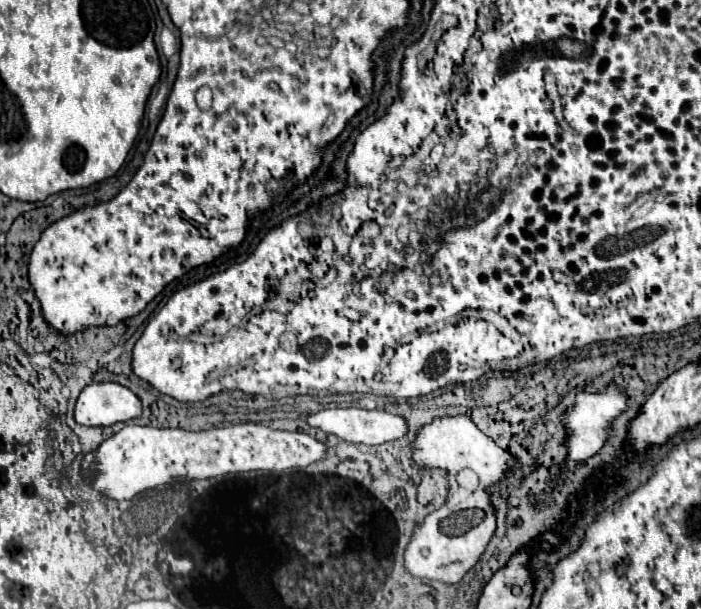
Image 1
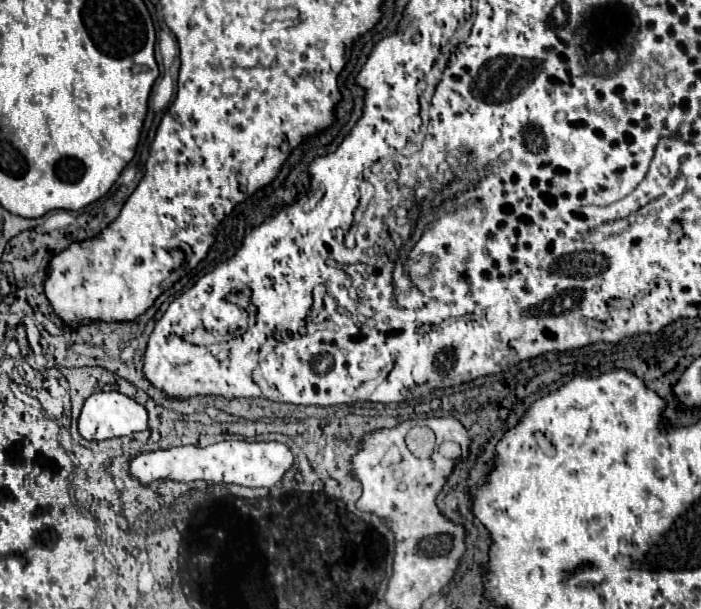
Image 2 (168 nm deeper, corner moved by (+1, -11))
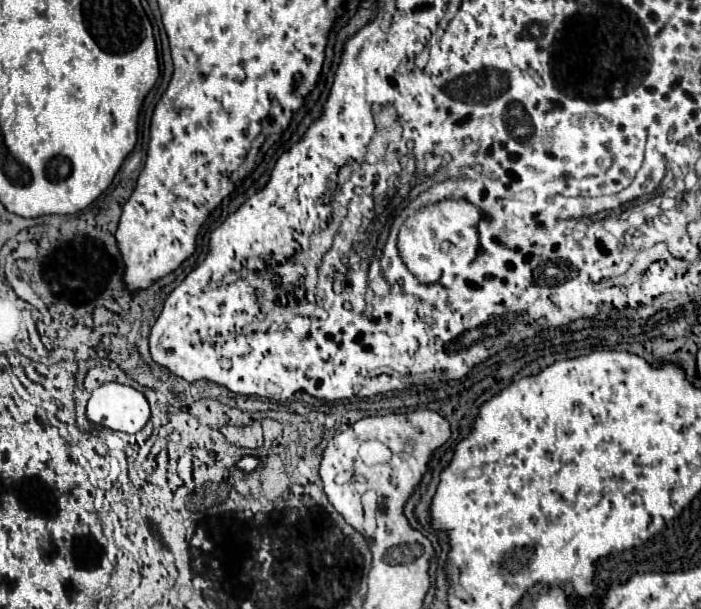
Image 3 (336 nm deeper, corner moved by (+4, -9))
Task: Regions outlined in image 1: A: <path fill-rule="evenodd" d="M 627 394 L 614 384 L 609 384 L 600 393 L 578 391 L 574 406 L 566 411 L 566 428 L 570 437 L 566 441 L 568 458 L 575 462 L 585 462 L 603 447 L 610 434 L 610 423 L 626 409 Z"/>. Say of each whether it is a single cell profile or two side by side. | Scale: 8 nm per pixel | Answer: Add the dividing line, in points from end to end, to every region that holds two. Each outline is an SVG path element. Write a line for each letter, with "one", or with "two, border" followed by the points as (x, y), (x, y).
A: one

